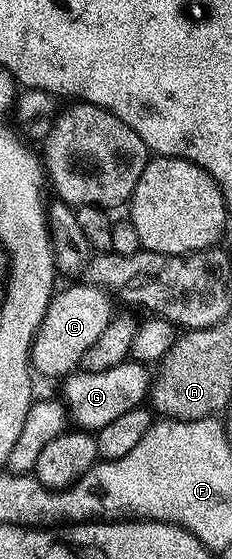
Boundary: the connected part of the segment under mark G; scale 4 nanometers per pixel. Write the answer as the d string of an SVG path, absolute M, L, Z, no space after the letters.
M125 359L118 367L110 367L110 371L94 371L86 373L73 371L63 378L63 404L69 418L77 421L79 428L84 431L95 431L106 427L118 415L126 415L126 411L139 409L145 404L150 393L149 366L139 361Z

